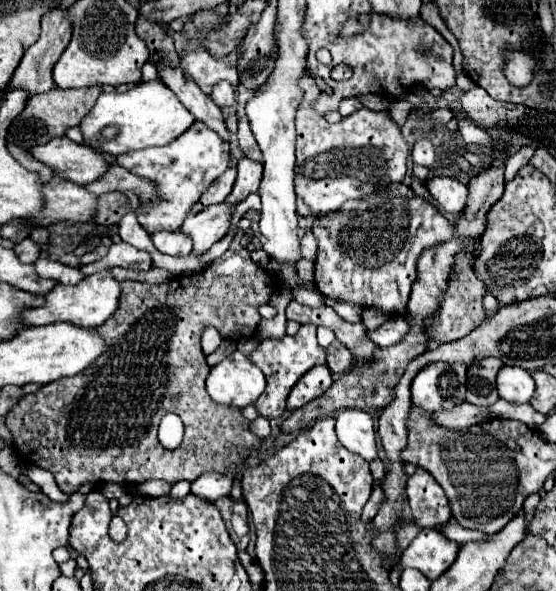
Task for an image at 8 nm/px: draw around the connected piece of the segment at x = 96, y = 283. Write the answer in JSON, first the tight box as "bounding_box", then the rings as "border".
{"bounding_box":[22,271,120,327],"border":[[[110,271],[94,273],[80,281],[78,285],[62,285],[58,283],[54,291],[46,295],[46,305],[36,309],[26,309],[22,313],[22,325],[36,327],[36,325],[50,325],[50,323],[74,323],[78,327],[100,327],[116,309],[118,309],[118,297],[120,297],[120,283],[110,275]]]}

